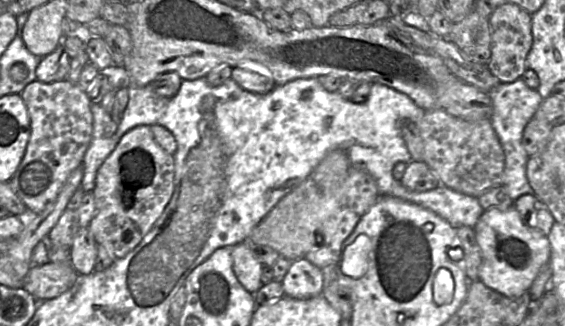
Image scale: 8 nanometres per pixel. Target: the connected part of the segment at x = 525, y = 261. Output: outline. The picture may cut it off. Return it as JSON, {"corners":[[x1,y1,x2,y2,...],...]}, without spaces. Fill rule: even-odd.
{"corners":[[513,205,507,209,484,210,474,230,481,255,478,279,507,297,519,297,528,292,540,269,549,263,548,237,526,226]]}

